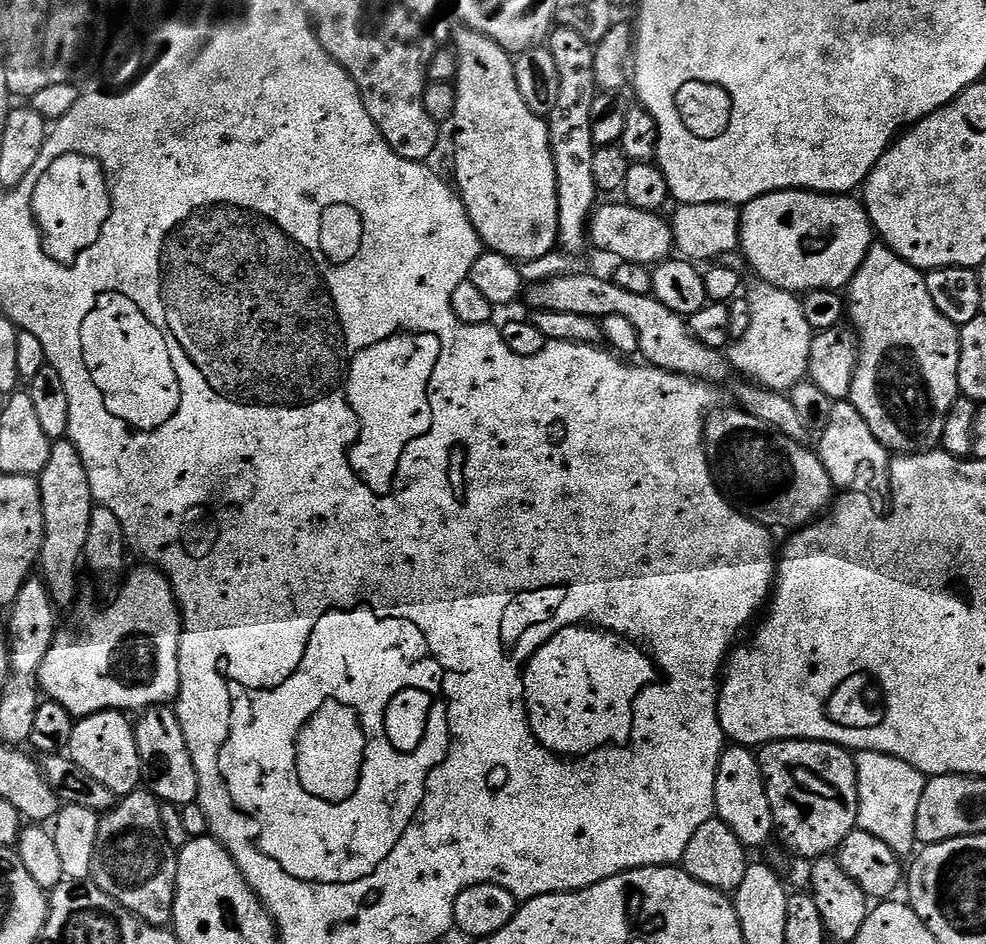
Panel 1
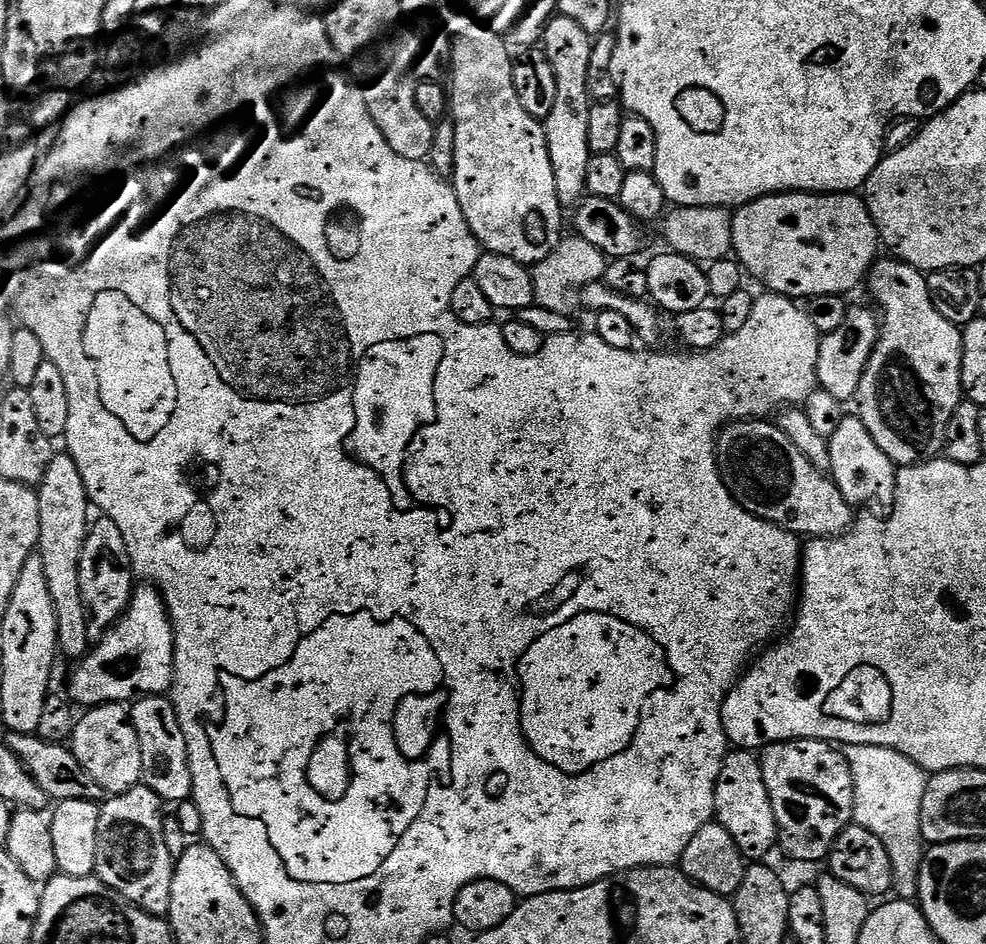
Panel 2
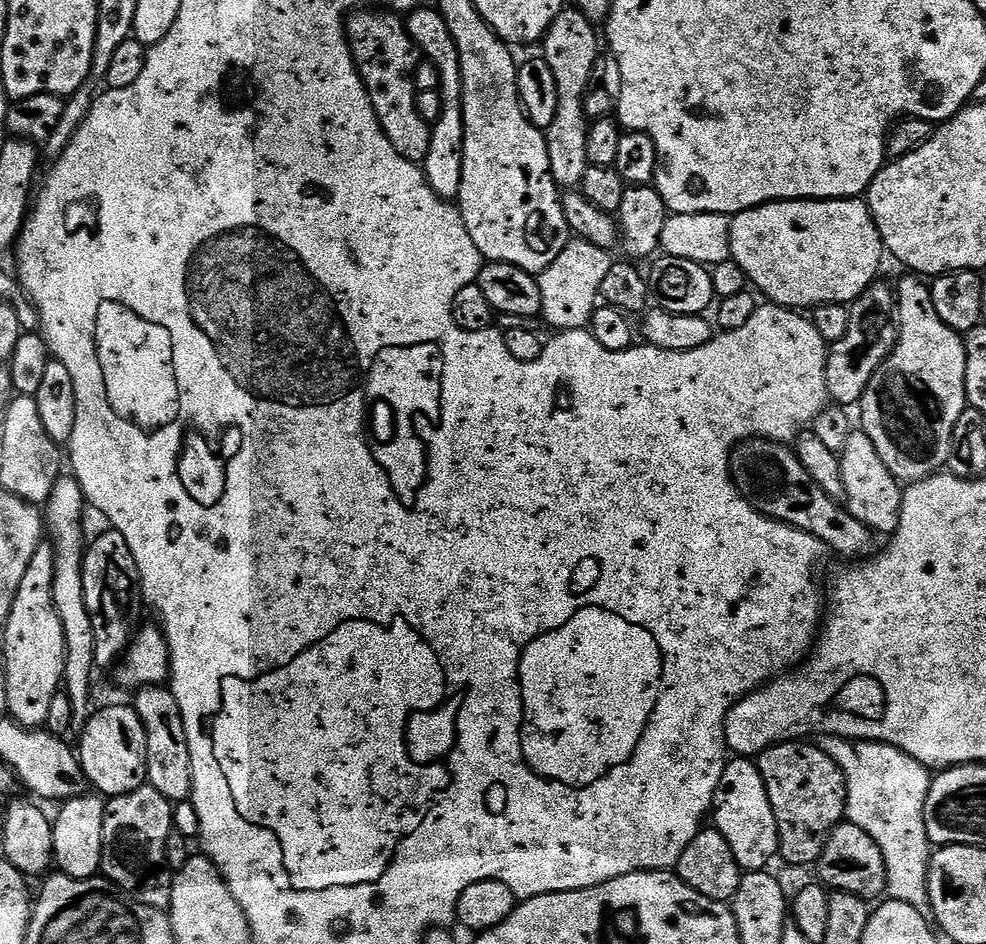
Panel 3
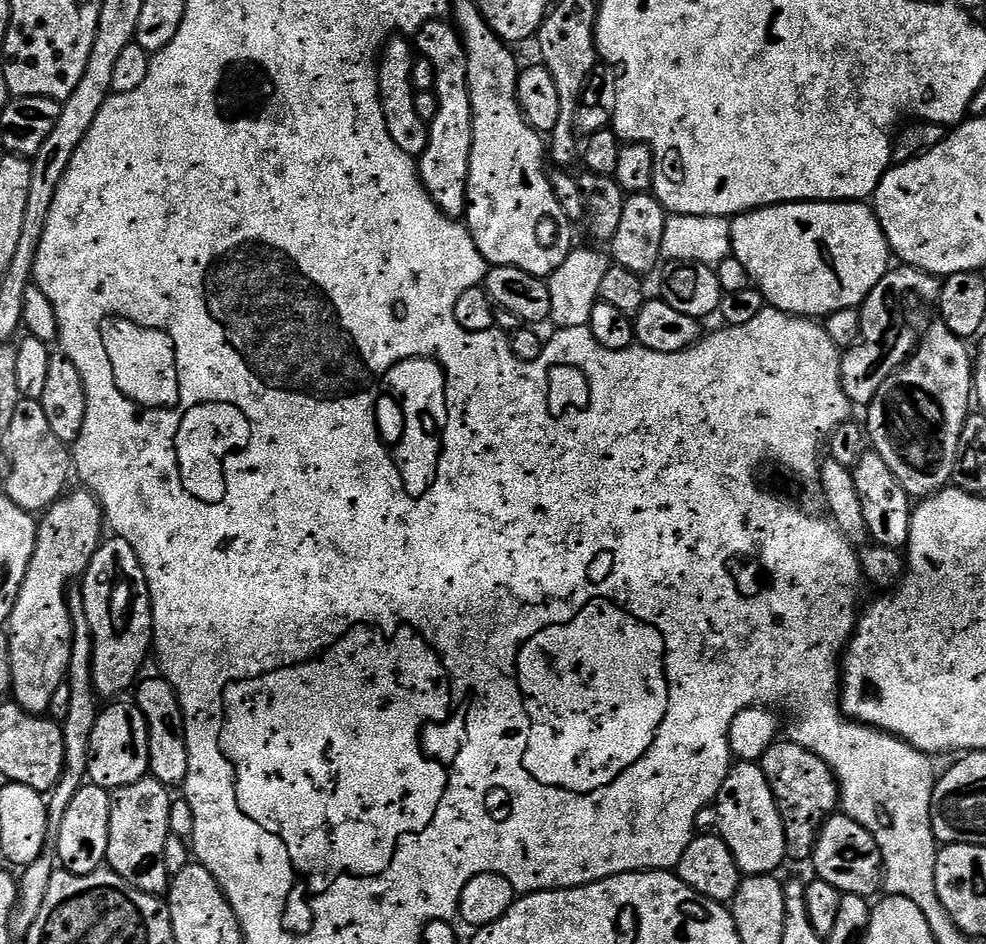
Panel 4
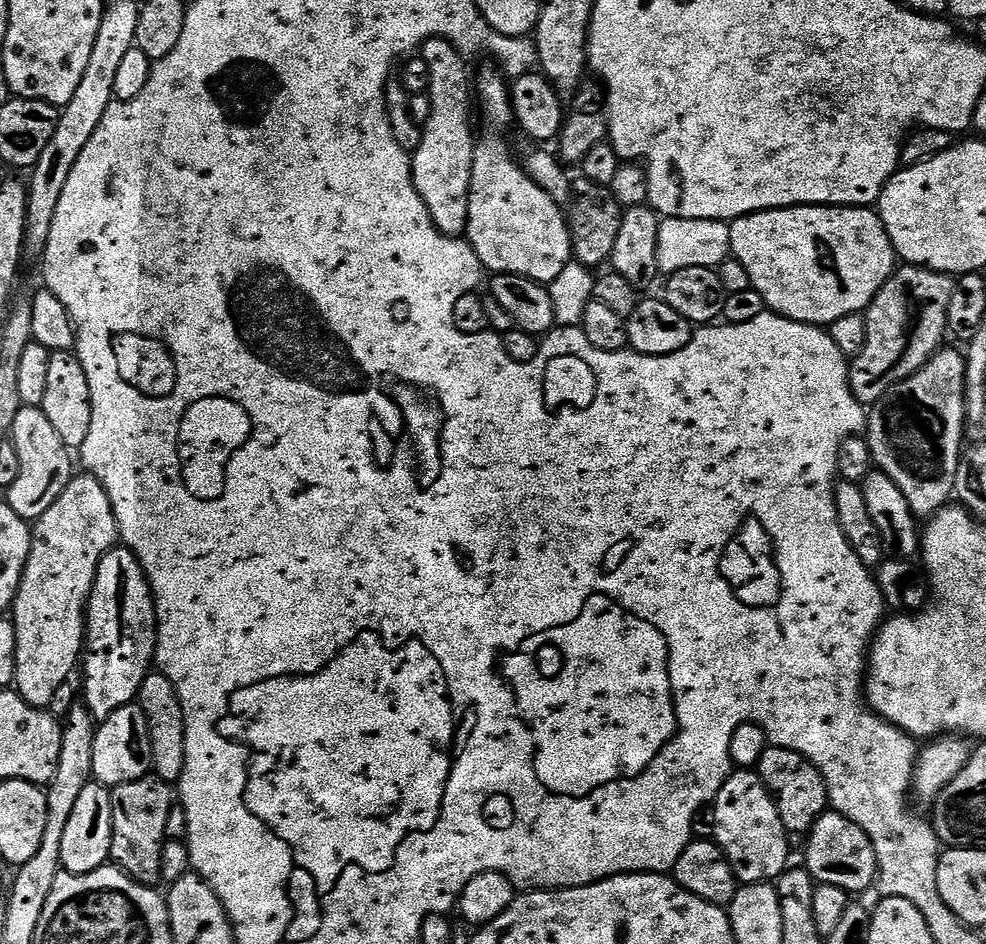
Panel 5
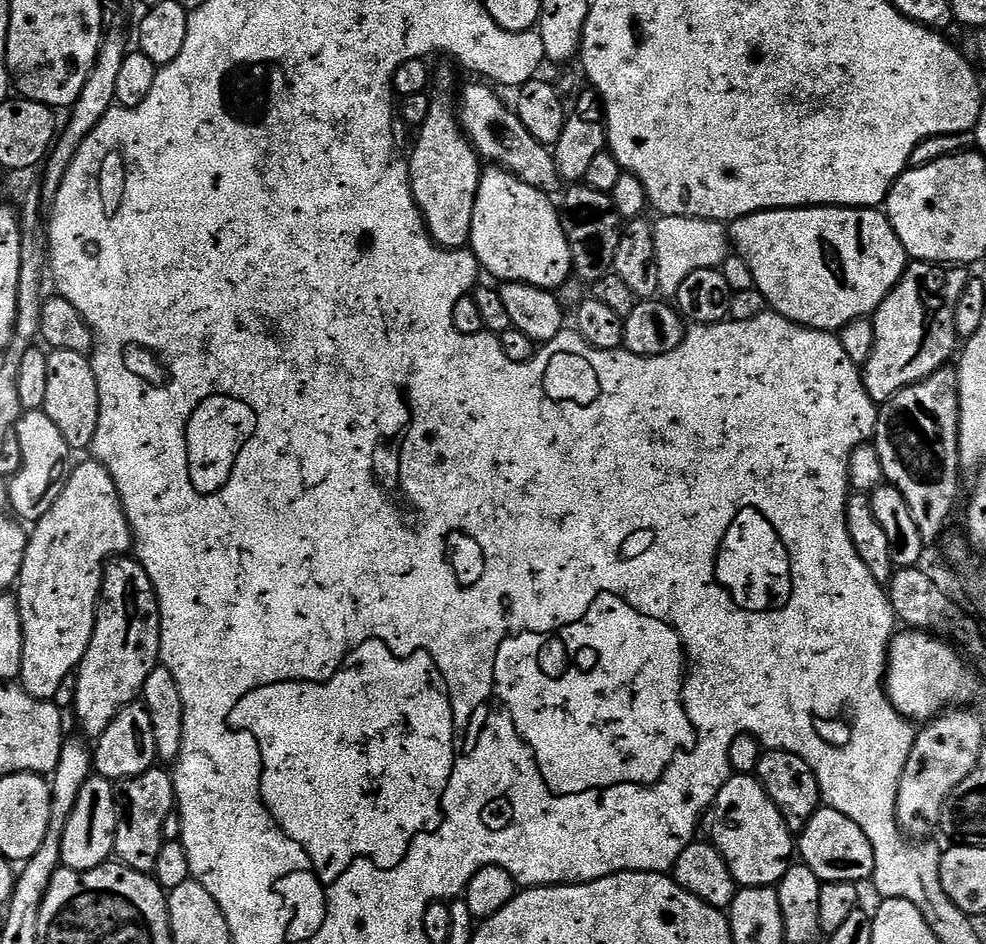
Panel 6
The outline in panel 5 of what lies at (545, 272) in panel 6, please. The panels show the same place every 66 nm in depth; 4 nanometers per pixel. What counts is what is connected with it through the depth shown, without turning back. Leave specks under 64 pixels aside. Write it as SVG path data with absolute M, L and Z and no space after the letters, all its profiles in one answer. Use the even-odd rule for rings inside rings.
M483 140L476 146L474 166L470 178L470 214L468 215L467 243L478 254L481 265L489 268L489 273L509 272L536 280L549 286L566 269L574 257L572 255L572 235L568 233L568 222L561 205L552 201L550 194L528 177L521 161L512 157L508 144L504 140Z

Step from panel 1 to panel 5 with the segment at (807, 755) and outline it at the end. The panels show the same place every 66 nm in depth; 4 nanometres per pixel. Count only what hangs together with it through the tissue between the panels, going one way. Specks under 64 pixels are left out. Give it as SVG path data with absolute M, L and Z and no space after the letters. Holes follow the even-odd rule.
M768 746L760 756L758 771L760 779L768 787L768 793L776 802L776 809L784 823L785 832L789 834L811 832L818 817L824 815L829 807L828 787L817 768L805 756L785 748Z

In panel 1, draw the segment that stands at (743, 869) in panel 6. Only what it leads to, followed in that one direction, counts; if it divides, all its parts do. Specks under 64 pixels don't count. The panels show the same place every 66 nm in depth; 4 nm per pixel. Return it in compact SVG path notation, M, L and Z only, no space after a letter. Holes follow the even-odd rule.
M728 746L718 762L718 774L714 786L716 795L716 816L749 850L760 848L768 839L773 839L774 825L770 798L766 794L764 775L760 772L760 762L757 753L748 746Z

